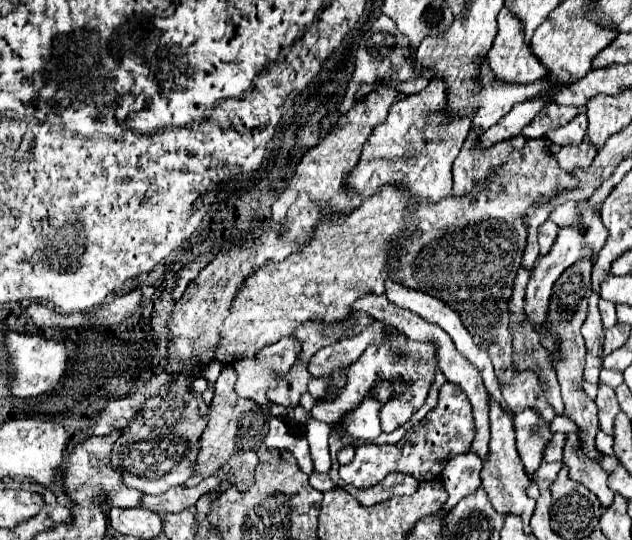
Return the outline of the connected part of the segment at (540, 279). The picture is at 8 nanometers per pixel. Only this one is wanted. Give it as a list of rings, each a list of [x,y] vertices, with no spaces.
[[[579,202],[579,210],[583,214],[583,224],[585,224],[585,232],[581,234],[577,228],[573,226],[567,226],[567,228],[561,228],[551,252],[547,256],[541,256],[535,266],[533,266],[533,276],[527,284],[527,296],[525,296],[525,312],[527,312],[527,318],[531,322],[537,324],[539,328],[539,336],[541,336],[541,344],[551,352],[551,360],[553,360],[553,352],[555,352],[555,340],[551,340],[551,336],[547,338],[541,330],[541,324],[545,320],[545,312],[547,312],[547,304],[549,304],[549,298],[551,298],[551,288],[555,284],[555,280],[559,278],[561,272],[565,272],[569,266],[573,266],[573,262],[581,260],[581,258],[595,258],[601,250],[601,246],[605,246],[605,238],[607,238],[607,230],[605,226],[601,224],[601,218],[599,214],[595,212],[595,208],[591,208],[587,202]]]

